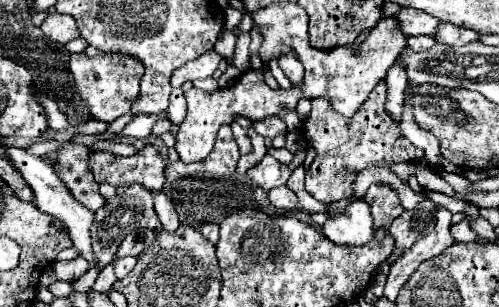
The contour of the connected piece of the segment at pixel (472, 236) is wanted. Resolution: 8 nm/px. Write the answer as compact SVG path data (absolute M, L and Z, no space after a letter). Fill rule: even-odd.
M464 219L450 227L450 235L457 242L476 242L478 235L474 232L467 219Z

